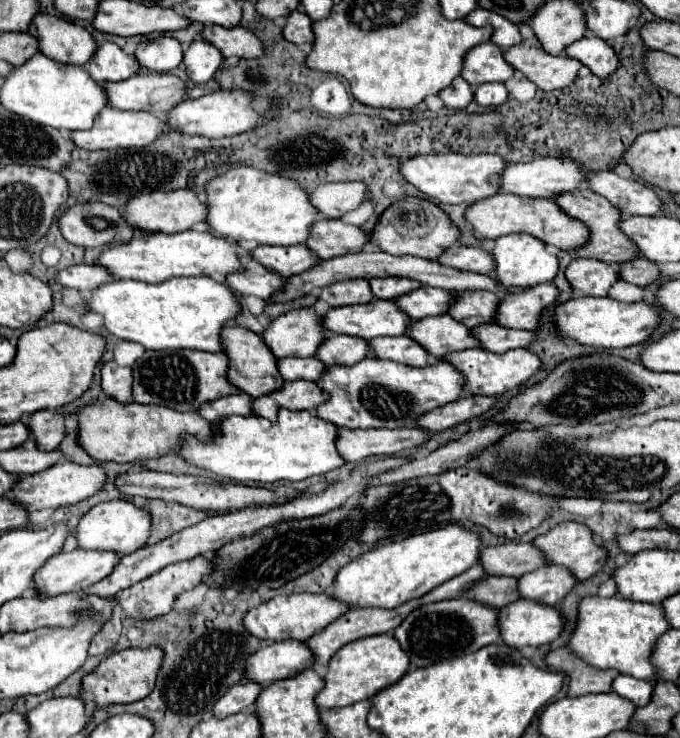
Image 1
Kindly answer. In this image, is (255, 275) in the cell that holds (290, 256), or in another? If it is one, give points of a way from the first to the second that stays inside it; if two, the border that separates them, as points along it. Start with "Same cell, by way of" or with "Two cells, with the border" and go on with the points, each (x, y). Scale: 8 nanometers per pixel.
Two cells, with the border (251, 254), (258, 263), (261, 263), (261, 266), (288, 278)

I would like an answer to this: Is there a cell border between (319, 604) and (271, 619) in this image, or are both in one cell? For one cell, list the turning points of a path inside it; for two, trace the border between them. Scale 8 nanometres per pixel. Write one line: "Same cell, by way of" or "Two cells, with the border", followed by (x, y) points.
Same cell, by way of (272, 621)

